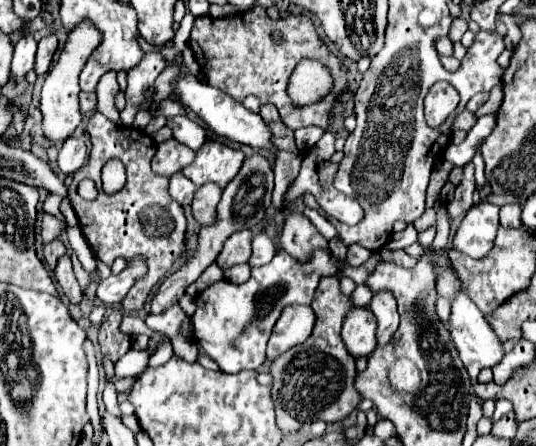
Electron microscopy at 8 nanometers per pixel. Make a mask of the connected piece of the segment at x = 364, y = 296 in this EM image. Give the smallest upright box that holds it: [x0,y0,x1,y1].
[350,284,372,307]

